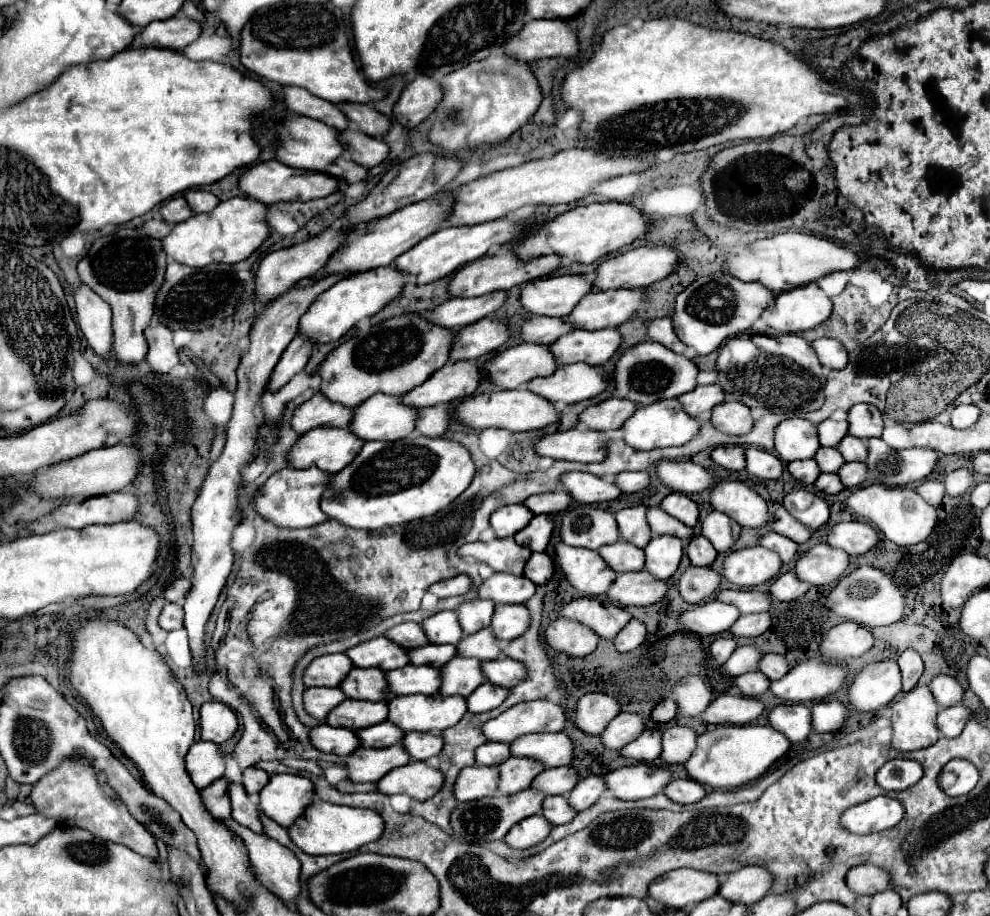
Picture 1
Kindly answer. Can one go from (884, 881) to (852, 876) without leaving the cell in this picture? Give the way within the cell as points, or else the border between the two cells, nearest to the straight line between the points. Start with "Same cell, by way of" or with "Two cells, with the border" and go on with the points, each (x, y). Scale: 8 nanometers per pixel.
Same cell, by way of (868, 880)

